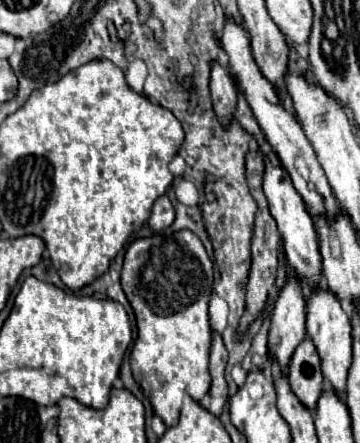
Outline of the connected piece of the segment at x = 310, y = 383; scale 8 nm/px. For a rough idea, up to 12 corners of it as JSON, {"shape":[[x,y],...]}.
{"shape":[[310,337],[292,353],[288,379],[314,409],[324,389],[320,355]]}

